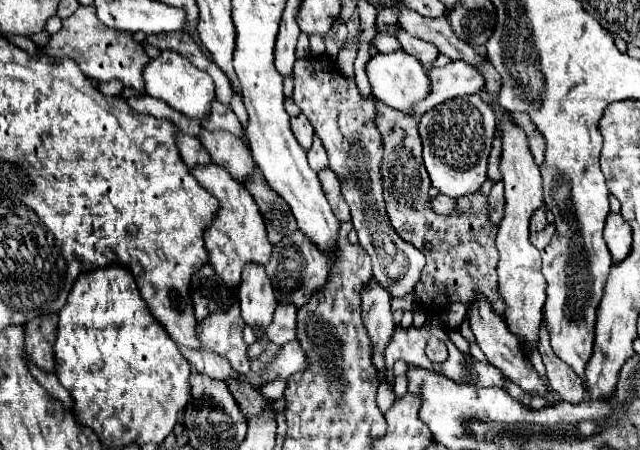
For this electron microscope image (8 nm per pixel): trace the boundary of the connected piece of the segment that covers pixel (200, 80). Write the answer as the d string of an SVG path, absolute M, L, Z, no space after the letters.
M162 51L158 57L150 59L142 75L146 93L150 97L162 99L182 115L204 119L210 113L210 103L214 101L214 83L206 71L194 67L184 55L178 55L176 51Z

